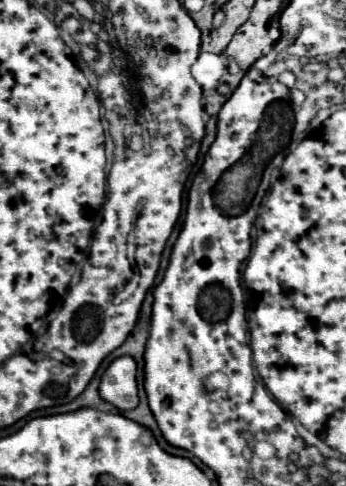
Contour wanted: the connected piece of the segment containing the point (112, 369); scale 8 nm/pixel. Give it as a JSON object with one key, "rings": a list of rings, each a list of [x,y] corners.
{"rings":[[[131,357],[115,359],[101,375],[101,383],[99,383],[101,399],[115,405],[119,411],[135,409],[139,403],[135,373],[137,373],[137,365]]]}

